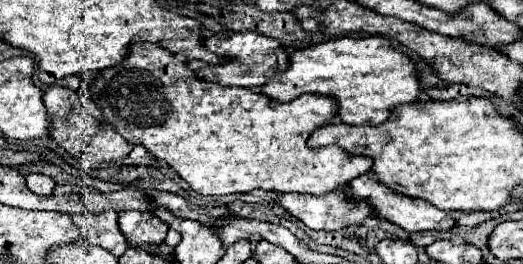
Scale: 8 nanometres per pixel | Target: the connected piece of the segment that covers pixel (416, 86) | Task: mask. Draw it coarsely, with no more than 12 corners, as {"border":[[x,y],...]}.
{"border":[[382,36],[296,49],[260,92],[334,96],[344,124],[378,126],[424,92]]}

